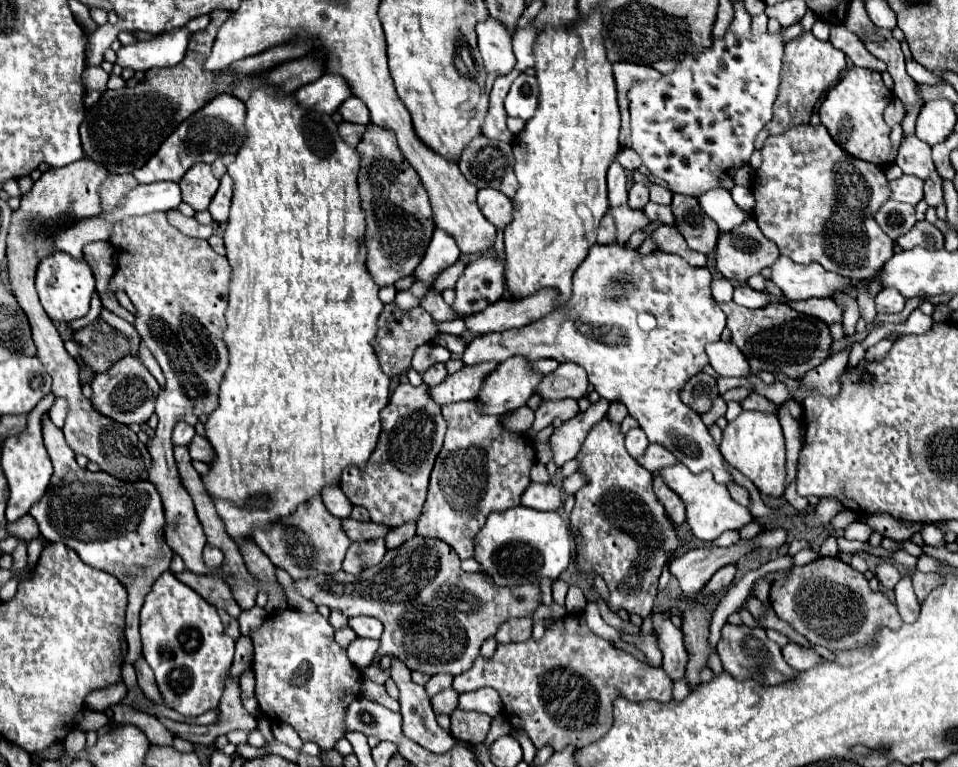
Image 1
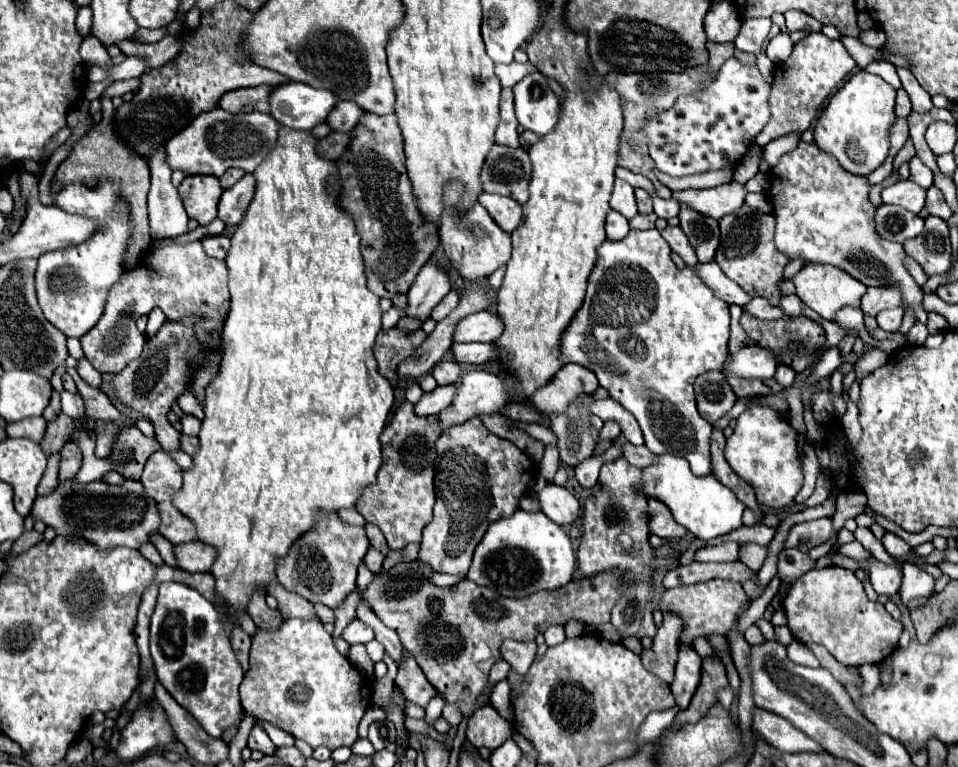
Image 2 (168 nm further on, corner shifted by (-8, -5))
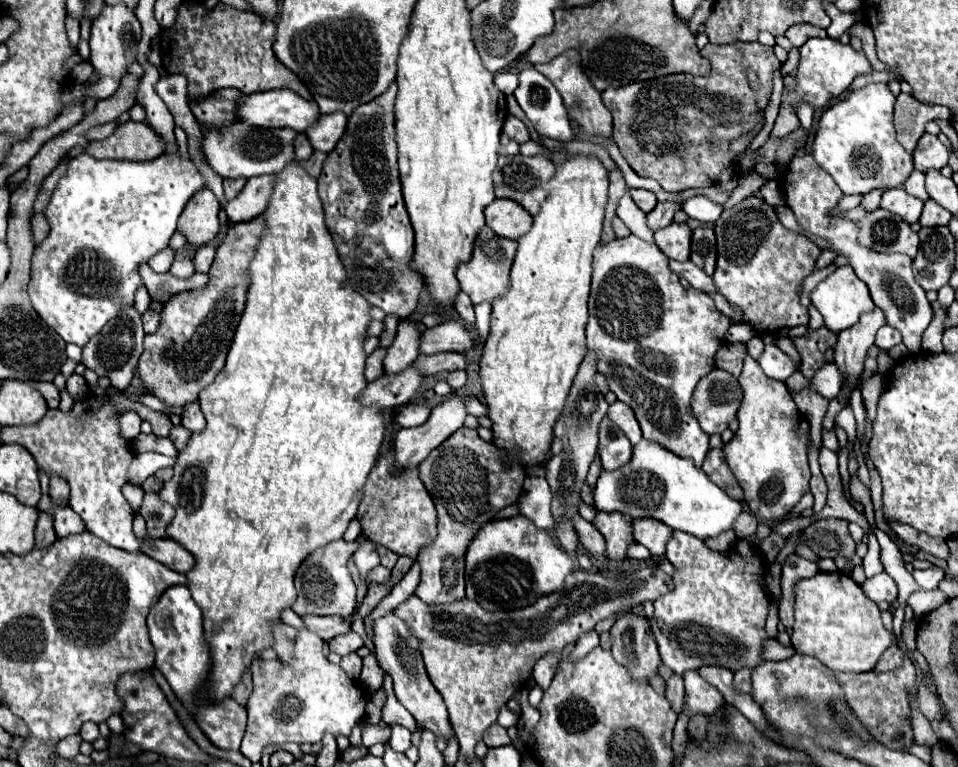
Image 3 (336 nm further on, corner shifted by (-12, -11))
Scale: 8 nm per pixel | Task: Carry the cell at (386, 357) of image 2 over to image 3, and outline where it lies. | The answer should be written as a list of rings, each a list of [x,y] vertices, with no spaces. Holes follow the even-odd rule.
[[[377,348],[367,358],[367,366],[365,366],[365,378],[367,378],[367,382],[377,380],[383,374],[383,356],[385,356],[385,348]]]

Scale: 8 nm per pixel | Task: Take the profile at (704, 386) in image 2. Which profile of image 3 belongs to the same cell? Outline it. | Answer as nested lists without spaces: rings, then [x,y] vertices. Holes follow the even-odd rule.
[[[715,368],[699,380],[691,406],[699,426],[707,434],[721,434],[735,418],[741,404],[741,386],[729,372]]]

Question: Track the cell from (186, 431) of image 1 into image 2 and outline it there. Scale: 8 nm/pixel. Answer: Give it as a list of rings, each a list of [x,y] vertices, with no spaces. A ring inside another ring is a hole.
[[[185,414],[185,416],[181,418],[181,426],[183,426],[183,434],[187,434],[187,436],[197,436],[201,422],[199,422],[195,416],[187,416],[187,414]]]

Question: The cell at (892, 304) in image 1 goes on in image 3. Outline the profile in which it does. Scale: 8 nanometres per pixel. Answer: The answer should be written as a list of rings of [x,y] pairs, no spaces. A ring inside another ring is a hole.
[[[885,324],[883,328],[879,328],[877,340],[875,340],[875,344],[877,344],[879,348],[889,350],[889,348],[893,348],[893,346],[899,344],[899,342],[901,342],[901,336],[899,336],[899,332],[895,332],[895,328],[891,328],[889,324]]]

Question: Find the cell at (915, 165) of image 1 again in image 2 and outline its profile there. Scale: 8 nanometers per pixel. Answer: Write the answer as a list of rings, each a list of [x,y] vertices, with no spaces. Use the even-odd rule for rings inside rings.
[[[913,156],[909,162],[909,168],[911,168],[911,176],[909,176],[911,182],[919,184],[925,190],[933,186],[933,174],[931,174],[931,170],[927,170],[927,166],[923,166],[923,162],[919,162],[919,158]]]

